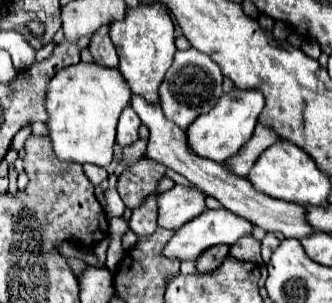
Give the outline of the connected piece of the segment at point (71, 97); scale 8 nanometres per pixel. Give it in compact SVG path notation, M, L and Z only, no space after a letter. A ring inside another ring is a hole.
M96 63L72 65L48 83L46 113L48 113L48 137L52 141L54 155L64 163L92 163L108 167L112 161L112 147L116 135L116 123L120 111L130 103L130 87L118 69L104 69Z

